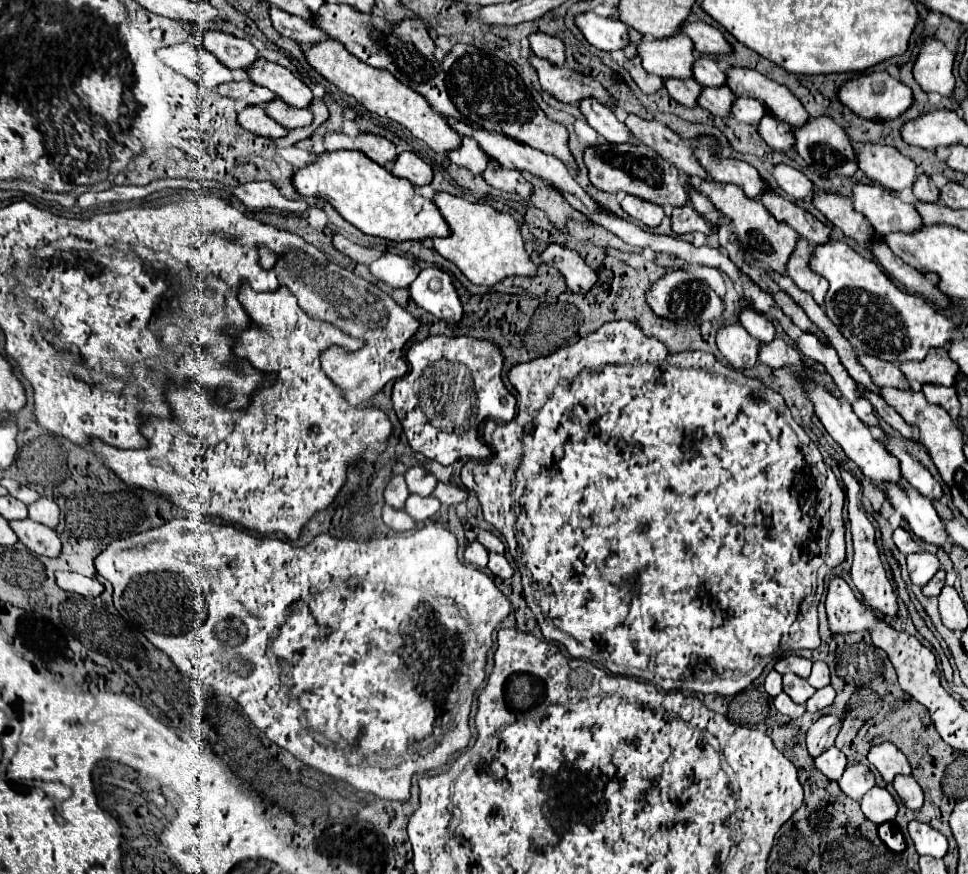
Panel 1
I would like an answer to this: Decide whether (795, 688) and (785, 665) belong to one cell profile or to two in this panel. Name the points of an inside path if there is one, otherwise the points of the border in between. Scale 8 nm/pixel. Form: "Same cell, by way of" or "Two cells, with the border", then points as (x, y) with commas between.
Two cells, with the border (782, 676), (786, 675), (787, 673), (792, 673), (798, 675), (799, 677), (802, 677), (803, 679), (807, 679)

